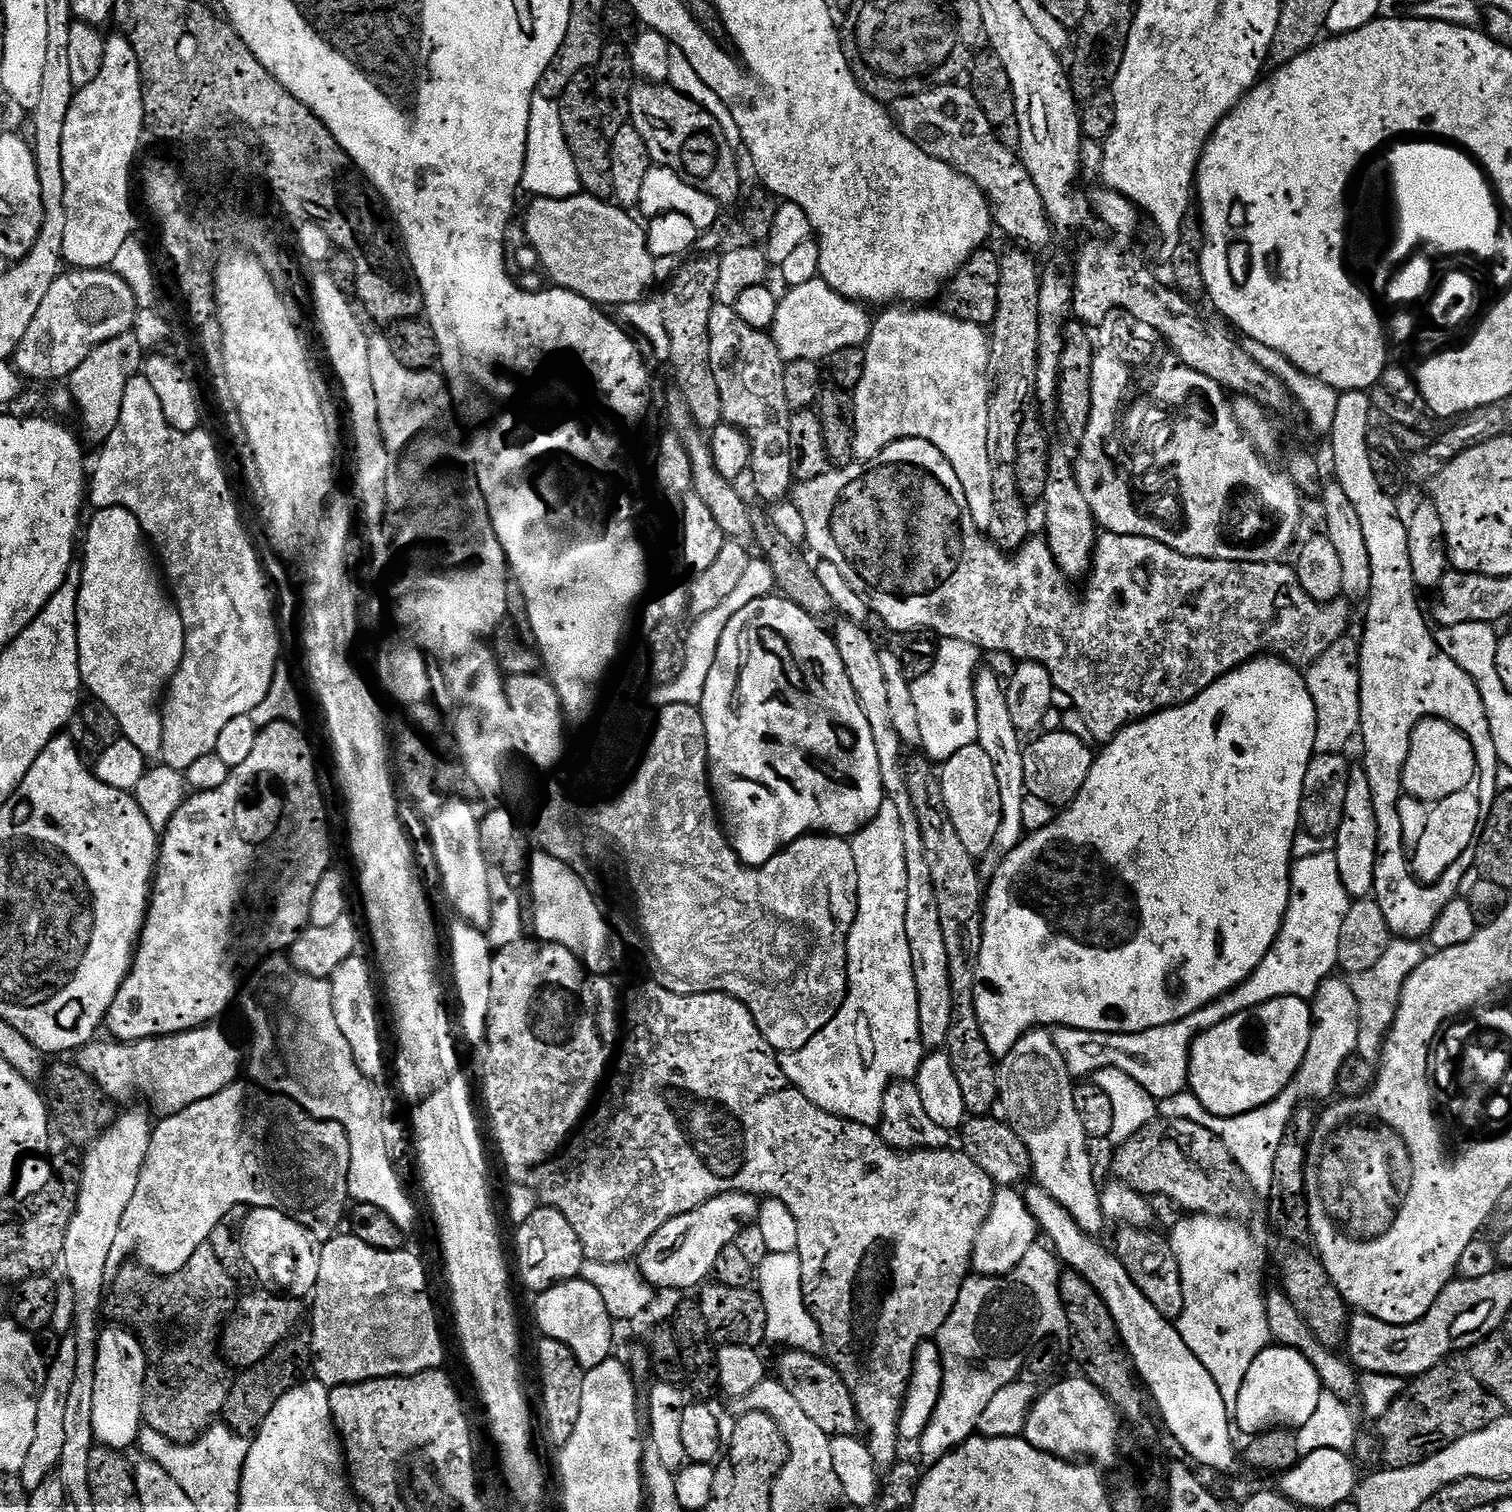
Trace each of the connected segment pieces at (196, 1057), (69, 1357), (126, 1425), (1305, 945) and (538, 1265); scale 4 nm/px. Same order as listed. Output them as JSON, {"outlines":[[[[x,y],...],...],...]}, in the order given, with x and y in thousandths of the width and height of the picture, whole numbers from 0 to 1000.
{"outlines":[[[[136,679],[134,680],[126,680],[125,683],[119,683],[117,685],[104,685],[102,688],[89,688],[87,689],[71,689],[71,690],[65,690],[65,689],[62,689],[56,691],[55,693],[51,693],[49,696],[50,706],[52,706],[58,714],[60,714],[69,726],[73,726],[74,725],[77,728],[86,728],[88,725],[95,724],[97,727],[101,729],[100,735],[104,735],[104,739],[108,739],[110,738],[114,738],[118,737],[120,734],[123,734],[123,731],[126,731],[128,729],[134,729],[134,726],[139,726],[142,724],[146,722],[147,720],[151,720],[153,717],[157,716],[158,709],[160,709],[160,698],[156,696],[156,693],[153,691],[153,688],[148,683],[145,683],[143,679]]],[[[42,885],[37,897],[33,899],[30,905],[29,918],[26,921],[25,927],[25,940],[22,940],[22,954],[17,962],[17,970],[12,974],[16,983],[21,985],[28,983],[39,972],[41,964],[41,956],[44,954],[44,929],[46,925],[46,919],[49,917],[50,908],[50,888],[48,885]]],[[[71,877],[66,882],[66,887],[63,888],[63,908],[62,909],[62,948],[63,949],[63,954],[69,958],[75,958],[77,959],[85,959],[85,957],[89,956],[93,952],[93,945],[95,942],[95,912],[98,910],[98,899],[95,895],[95,892],[93,890],[93,886],[90,884],[89,881],[81,877]]],[[[883,563],[870,563],[860,569],[859,567],[854,572],[854,593],[847,618],[836,636],[819,653],[815,653],[812,658],[779,676],[757,683],[742,684],[699,679],[696,683],[696,688],[700,692],[700,697],[705,700],[705,705],[710,712],[722,712],[729,706],[739,706],[747,714],[752,714],[757,719],[755,720],[765,729],[781,724],[787,717],[788,690],[794,683],[800,681],[804,677],[808,677],[816,671],[840,663],[843,660],[870,659],[876,649],[883,644],[881,642],[884,642],[888,612],[895,597],[895,593],[892,593],[888,585]]],[[[355,798],[347,808],[341,813],[341,815],[341,836],[344,838],[344,844],[347,849],[353,856],[362,854],[370,849],[375,849],[376,847],[382,846],[388,833],[386,825],[377,808],[368,800],[362,798]]]]}

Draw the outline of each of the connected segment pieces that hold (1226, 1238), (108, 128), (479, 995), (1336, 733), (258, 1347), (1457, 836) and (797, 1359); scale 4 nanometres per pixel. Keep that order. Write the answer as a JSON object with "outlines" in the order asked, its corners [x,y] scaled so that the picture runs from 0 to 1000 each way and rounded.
{"outlines":[[[[794,802],[782,806],[774,817],[781,843],[784,844],[783,865],[778,876],[782,887],[806,915],[810,927],[816,931],[827,903],[841,888],[836,856],[839,829],[823,808]]],[[[76,22],[69,26],[69,38],[67,38],[67,46],[65,50],[62,52],[56,58],[52,59],[48,63],[48,69],[44,75],[44,83],[41,83],[41,120],[44,122],[42,128],[42,138],[44,139],[44,149],[41,152],[41,165],[42,166],[42,171],[45,172],[48,178],[52,177],[71,177],[75,173],[75,169],[85,157],[88,155],[87,152],[87,132],[85,130],[85,118],[87,116],[87,108],[90,106],[90,97],[93,95],[93,87],[96,87],[95,81],[95,68],[94,67],[94,58],[93,57],[93,44],[91,38],[89,36],[89,30],[81,22]]],[[[303,608],[299,614],[299,640],[300,651],[306,668],[304,675],[309,689],[315,694],[322,692],[323,673],[324,665],[325,642],[326,642],[327,628],[323,619],[310,609]]],[[[896,423],[886,423],[864,442],[864,449],[870,468],[870,497],[889,499],[899,483],[899,443],[898,426]]],[[[172,853],[170,857],[164,857],[158,860],[150,876],[147,879],[147,896],[154,905],[161,906],[173,902],[187,886],[196,880],[198,872],[202,872],[202,865],[198,859],[190,856],[179,857],[179,854]]],[[[970,522],[959,526],[946,538],[944,550],[938,555],[931,568],[932,575],[940,585],[950,585],[967,565],[974,560],[981,541],[980,532],[974,524]]],[[[521,892],[517,896],[515,902],[515,912],[527,925],[530,933],[533,933],[535,938],[541,940],[542,945],[549,951],[566,950],[567,947],[566,946],[566,943],[567,944],[566,929],[553,905],[539,895]]]]}

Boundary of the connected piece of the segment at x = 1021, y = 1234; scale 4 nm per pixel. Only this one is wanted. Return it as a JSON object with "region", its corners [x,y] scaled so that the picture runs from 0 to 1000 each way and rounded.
{"region":[[[664,786],[658,789],[651,810],[648,812],[643,828],[643,839],[649,844],[668,843],[677,833],[679,828],[686,823],[688,819],[687,810],[682,798],[679,798],[671,786]]]}

